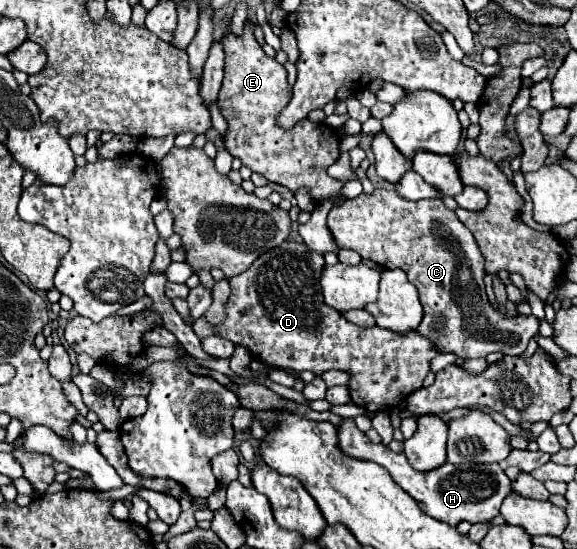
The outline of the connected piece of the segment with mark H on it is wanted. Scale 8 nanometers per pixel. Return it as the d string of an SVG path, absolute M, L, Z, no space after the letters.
M342 418L338 426L338 446L340 450L356 460L370 460L380 464L382 468L388 470L392 480L406 492L410 494L420 510L428 514L430 518L436 518L448 526L456 526L458 522L466 520L470 524L478 522L490 522L494 516L498 516L500 504L506 498L506 494L512 490L512 482L504 474L504 470L498 464L480 464L480 468L462 468L462 466L452 466L446 462L444 466L438 466L436 470L420 474L418 470L412 470L408 464L408 458L404 454L396 454L384 444L374 444L368 440L364 432L356 428L354 418Z

